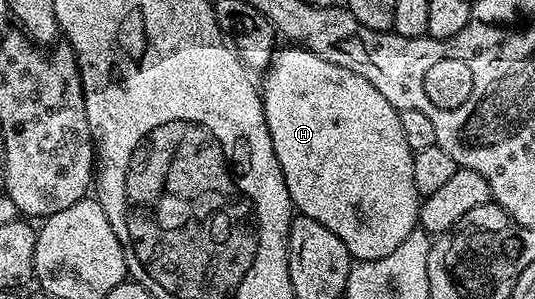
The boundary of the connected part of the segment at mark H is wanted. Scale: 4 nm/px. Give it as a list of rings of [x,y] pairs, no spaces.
[[[298,47],[280,48],[275,56],[271,59],[271,64],[265,70],[267,78],[261,81],[261,96],[263,99],[263,114],[265,115],[265,123],[269,127],[269,139],[273,143],[273,151],[277,155],[277,163],[281,167],[281,175],[285,179],[285,187],[289,187],[289,195],[291,196],[291,204],[302,216],[309,219],[317,219],[317,223],[321,223],[321,227],[329,227],[329,231],[333,231],[333,235],[337,235],[337,239],[341,239],[341,243],[345,243],[347,250],[351,252],[355,261],[372,261],[373,259],[385,259],[385,255],[389,255],[389,251],[397,251],[397,247],[401,247],[401,243],[405,243],[405,239],[419,225],[419,206],[421,198],[417,187],[413,187],[413,159],[414,153],[411,152],[409,143],[405,143],[405,134],[401,131],[401,119],[399,118],[400,110],[393,107],[393,103],[389,103],[389,99],[385,99],[385,95],[381,95],[381,91],[377,91],[377,87],[373,87],[373,83],[369,83],[369,79],[356,75],[353,71],[349,71],[346,67],[337,67],[337,63],[329,63],[329,59],[321,59],[321,55],[313,55],[313,51],[301,49]]]

